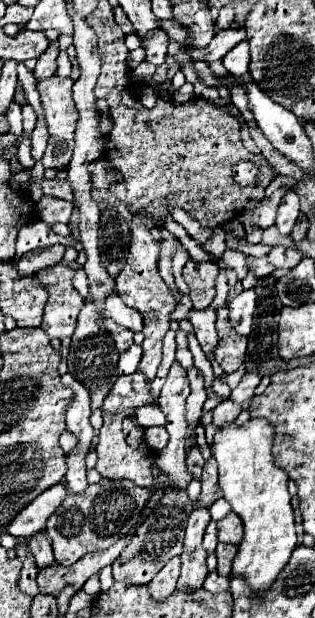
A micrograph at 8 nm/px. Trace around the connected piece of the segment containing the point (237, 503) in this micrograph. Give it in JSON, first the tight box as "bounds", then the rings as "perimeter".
{"bounds":[213,419,297,599],"perimeter":[[[251,419],[241,427],[233,423],[219,429],[213,441],[213,457],[219,465],[219,487],[223,499],[243,521],[243,539],[233,559],[233,575],[243,577],[257,599],[275,583],[281,569],[287,565],[291,551],[297,547],[295,519],[291,495],[287,491],[287,473],[275,467],[271,457],[273,425],[265,419]]]}

